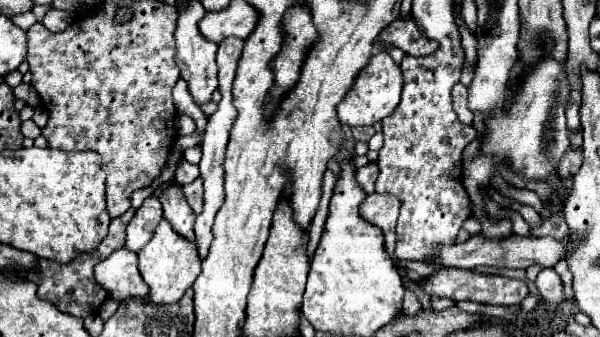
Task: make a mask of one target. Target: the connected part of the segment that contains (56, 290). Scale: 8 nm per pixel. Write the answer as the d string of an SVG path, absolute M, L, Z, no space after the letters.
M130 208L126 214L122 214L118 218L112 218L110 232L108 232L106 240L94 252L80 254L80 258L74 258L74 262L70 262L70 264L58 264L58 262L52 262L52 260L38 260L38 270L32 270L30 274L26 274L26 278L32 280L34 284L38 284L40 298L56 304L56 308L60 312L66 312L70 316L76 316L76 318L94 316L98 312L100 304L106 300L106 294L102 294L102 290L98 290L98 286L94 286L94 274L92 274L94 266L100 260L108 258L114 250L124 246L124 242L126 242L126 226L130 224L134 212L136 210Z

